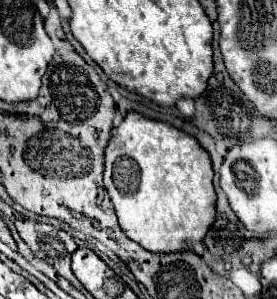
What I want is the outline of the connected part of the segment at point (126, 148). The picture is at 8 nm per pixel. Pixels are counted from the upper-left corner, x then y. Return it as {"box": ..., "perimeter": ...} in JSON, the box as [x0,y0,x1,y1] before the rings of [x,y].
{"box":[103,111,215,253],"perimeter":[[[129,111],[115,127],[113,139],[105,149],[103,183],[113,201],[121,229],[129,235],[129,239],[147,251],[169,253],[185,249],[193,241],[203,241],[207,229],[215,221],[213,169],[207,151],[189,133],[177,129],[171,123],[149,119],[137,111]]]}

